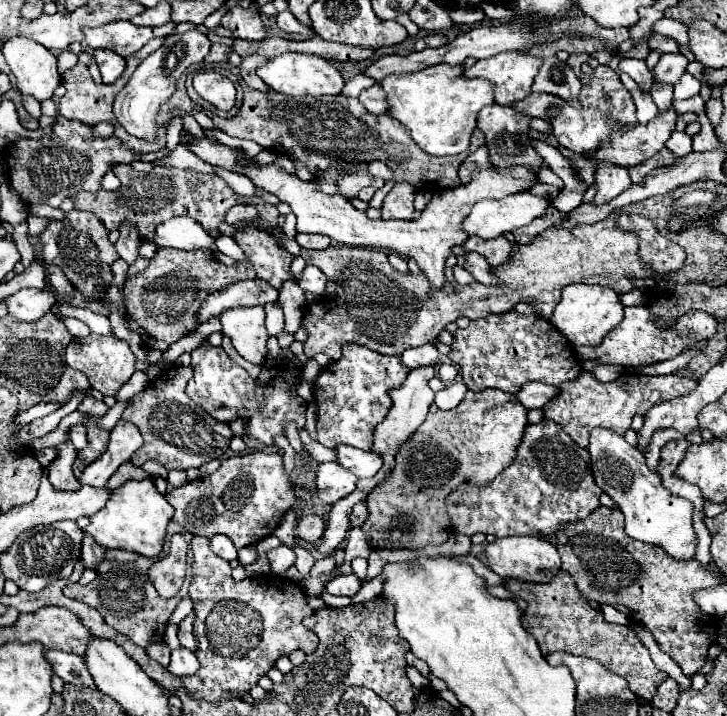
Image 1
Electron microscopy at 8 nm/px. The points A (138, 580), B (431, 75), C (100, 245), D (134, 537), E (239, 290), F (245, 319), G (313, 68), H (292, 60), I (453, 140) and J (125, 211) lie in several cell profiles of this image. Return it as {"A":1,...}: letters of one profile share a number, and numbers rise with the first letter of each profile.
{"A":1,"B":2,"C":3,"D":4,"E":5,"F":6,"G":7,"H":7,"I":2,"J":8}

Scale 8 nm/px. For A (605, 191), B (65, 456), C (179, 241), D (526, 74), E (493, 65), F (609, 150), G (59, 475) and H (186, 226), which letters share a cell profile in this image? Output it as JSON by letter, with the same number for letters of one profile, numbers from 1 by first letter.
{"A":1,"B":2,"C":3,"D":4,"E":4,"F":5,"G":2,"H":3}

